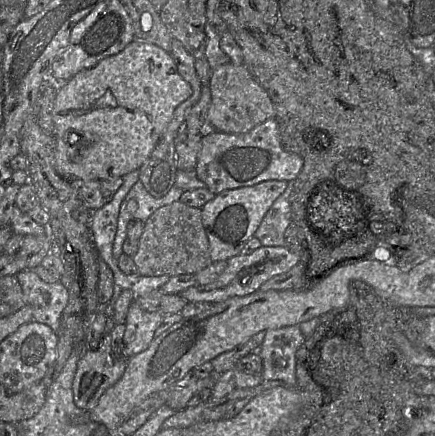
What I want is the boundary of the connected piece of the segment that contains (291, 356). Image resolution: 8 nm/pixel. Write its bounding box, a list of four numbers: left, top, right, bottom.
[257,325,305,387]

